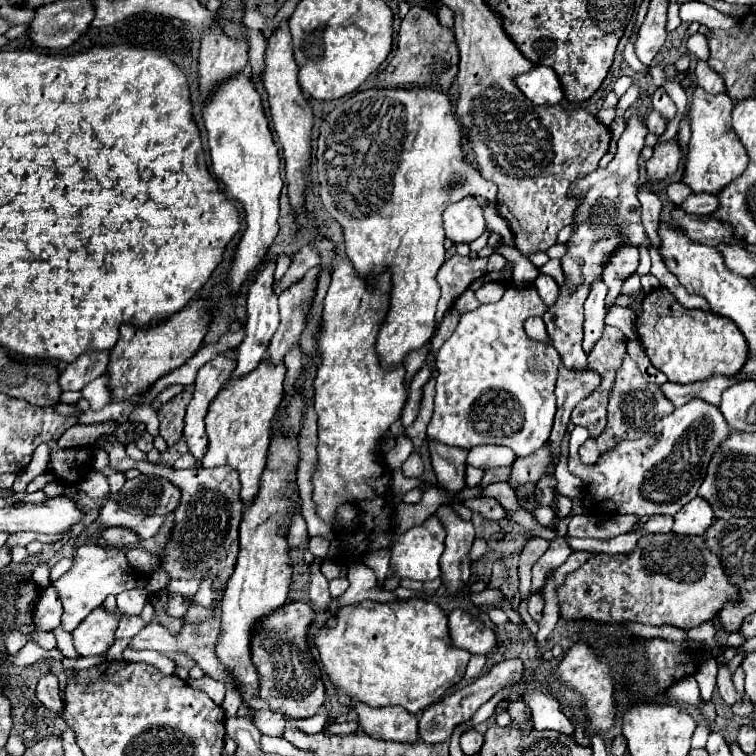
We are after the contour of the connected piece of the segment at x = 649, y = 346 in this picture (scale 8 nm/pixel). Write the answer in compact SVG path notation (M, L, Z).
M665 287L643 297L643 311L635 319L635 327L653 367L675 383L703 381L715 375L731 377L747 361L747 341L731 319L723 319L703 309L687 309L679 305Z

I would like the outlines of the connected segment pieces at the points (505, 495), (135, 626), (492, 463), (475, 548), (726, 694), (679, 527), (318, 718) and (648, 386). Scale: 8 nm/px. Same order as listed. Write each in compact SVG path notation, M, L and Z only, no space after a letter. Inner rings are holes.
M496 482L488 485L487 487L481 488L481 496L493 497L497 499L505 507L505 509L510 511L517 511L521 509L515 491L511 489L507 482Z
M133 615L133 617L123 617L119 621L119 627L115 631L115 639L123 639L123 637L133 637L135 633L139 633L139 629L143 627L141 617Z
M479 445L469 449L467 463L479 469L489 469L489 467L507 467L515 461L515 453L507 447L501 445Z
M475 537L475 543L471 545L471 561L481 561L487 553L487 541L483 537Z
M717 657L717 663L719 663L717 689L719 689L721 697L723 697L723 701L725 701L725 703L729 703L729 705L733 705L735 701L739 701L739 699L745 699L743 695L739 695L739 693L735 691L733 683L731 683L731 673L727 671L727 667L723 667L723 665L721 665L721 663L723 663L723 659L721 659L721 657Z
M695 497L691 503L687 503L687 507L683 507L683 511L679 511L675 515L675 525L673 525L673 533L679 535L703 535L705 529L713 523L713 511L711 505L705 499Z
M323 713L314 715L309 719L294 720L295 725L308 734L321 732L327 722L327 717Z
M625 355L623 359L623 365L621 369L617 371L617 379L615 379L615 387L611 391L611 399L609 399L609 415L607 415L607 427L605 431L595 437L595 439L587 439L581 447L579 447L579 457L585 465L595 465L599 461L599 455L603 455L603 451L611 451L611 447L617 447L619 443L619 437L623 437L627 431L631 431L629 435L633 437L641 437L643 431L649 431L659 419L663 419L665 415L669 415L675 407L671 405L671 401L663 399L663 393L659 391L659 385L653 385L653 383L647 383L635 361Z

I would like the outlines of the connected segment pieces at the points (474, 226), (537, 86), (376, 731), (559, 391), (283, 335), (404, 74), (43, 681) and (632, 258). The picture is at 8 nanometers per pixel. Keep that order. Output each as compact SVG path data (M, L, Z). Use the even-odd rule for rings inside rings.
M467 197L451 203L451 207L447 207L443 213L443 227L447 237L455 243L471 243L477 239L485 229L483 211L477 199Z
M543 65L517 77L517 87L535 105L551 107L551 105L561 103L565 97L563 85L561 85L559 77L555 75L555 71L551 71L551 67L543 67Z
M365 703L353 705L359 715L359 725L371 737L397 741L397 743L417 743L419 741L419 721L413 713L403 707L369 707Z
M561 365L557 387L555 387L557 413L555 413L553 431L549 437L553 455L555 455L555 463L559 459L559 443L563 439L563 433L567 431L569 415L571 415L575 403L585 399L585 395L589 395L589 391L593 391L599 385L599 381L601 381L601 375L597 371L591 371L591 369L589 371L571 371Z
M313 267L299 283L291 285L287 291L283 291L283 295L279 295L281 323L267 347L265 361L269 365L279 365L285 353L299 341L299 335L305 329L305 319L307 319L305 311L317 289L317 275L319 267Z
M415 5L401 21L395 57L379 73L379 79L391 87L419 85L419 87L429 87L447 93L451 89L453 79L457 77L457 65L459 65L459 51L453 31L441 27L437 17L431 15L431 11Z
M47 671L47 673L41 675L35 693L37 693L37 699L45 707L49 707L53 711L61 711L63 709L63 701L59 697L59 679L51 671Z
M621 243L615 251L611 251L607 263L603 265L603 281L609 285L607 305L615 303L615 297L621 293L623 279L637 271L639 265L639 251L629 243Z

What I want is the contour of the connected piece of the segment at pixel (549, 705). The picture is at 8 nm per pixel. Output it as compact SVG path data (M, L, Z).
M535 689L527 691L527 705L531 707L533 713L533 725L535 729L555 729L571 739L575 739L575 727L573 723L561 713L559 703L555 699L551 699L549 695L543 695Z

